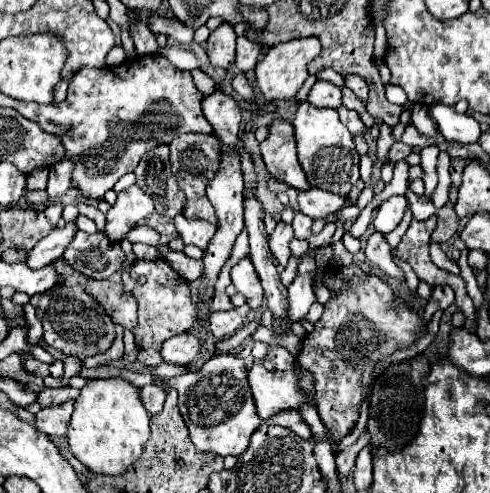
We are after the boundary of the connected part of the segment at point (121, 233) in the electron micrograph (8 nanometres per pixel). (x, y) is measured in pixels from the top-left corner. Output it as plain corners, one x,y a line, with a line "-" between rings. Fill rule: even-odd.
132,185
126,191
118,193
116,203
110,207
106,213
106,237
112,243
120,243
126,239
128,231
146,219
154,211
154,201
152,197
144,195
140,187

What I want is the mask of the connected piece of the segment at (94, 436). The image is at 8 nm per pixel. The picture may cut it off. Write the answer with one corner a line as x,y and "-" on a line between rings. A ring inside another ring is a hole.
124,377
88,379
80,397
74,401
74,413
66,431
74,457
92,473
120,475
142,453
144,443
150,437
150,415
142,405
138,387

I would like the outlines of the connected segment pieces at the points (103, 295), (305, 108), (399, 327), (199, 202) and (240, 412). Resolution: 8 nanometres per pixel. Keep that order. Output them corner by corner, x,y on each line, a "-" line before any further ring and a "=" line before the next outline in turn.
112,275
102,281
86,281
84,291
110,315
110,319
124,329
132,331
138,319
138,303
132,293
124,291
120,275
=
308,103
298,105
298,111
292,119
294,139
298,147
298,161
312,187
332,191
340,197
348,197
352,185
360,179
360,155
356,151
354,139
344,125
340,125
336,109
320,109
=
354,263
338,267
334,273
350,285
340,293
330,291
332,297
324,305
322,317
314,323
314,331
302,339
304,345
296,363
312,373
318,415
338,443
354,421
358,421
364,389
372,383
372,373
380,357
410,347
424,331
420,313
394,303
394,291
380,277
366,277
=
184,135
184,137
176,137
176,141
170,143
170,169
178,179
180,189
186,193
188,205
184,209
184,217
188,219
202,219
208,223
216,223
216,215
212,211
212,205
204,193
206,183
212,179
212,173
216,173
216,165
220,163
218,157
218,137
216,135
=
222,353
208,359
202,369
164,379
164,383
178,391
180,413
190,429
190,439
200,451
212,451
216,455
240,455
248,447
252,433
262,419
256,413
252,391
248,385
248,367
244,359

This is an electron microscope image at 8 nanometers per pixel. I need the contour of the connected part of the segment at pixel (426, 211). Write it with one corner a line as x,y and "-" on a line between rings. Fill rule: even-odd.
406,191
406,199
412,207
412,213
414,213
414,219
428,219
436,213
436,207
432,205
432,201
428,201
428,197
420,197
416,195
414,191

